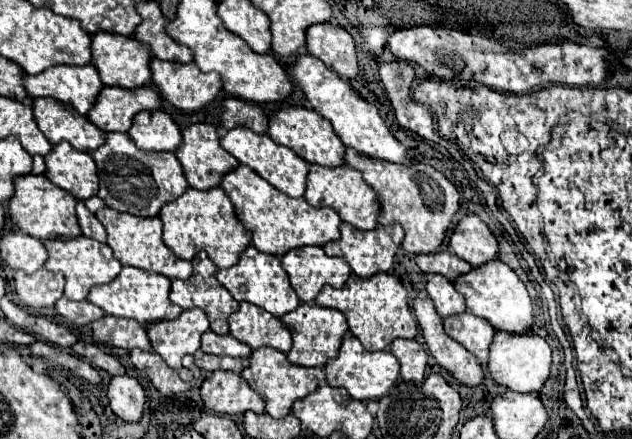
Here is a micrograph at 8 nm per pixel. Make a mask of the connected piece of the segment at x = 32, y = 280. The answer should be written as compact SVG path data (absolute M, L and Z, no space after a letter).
M40 269L32 275L18 271L16 293L28 307L52 307L64 293L64 277L62 273L52 273L48 269Z

